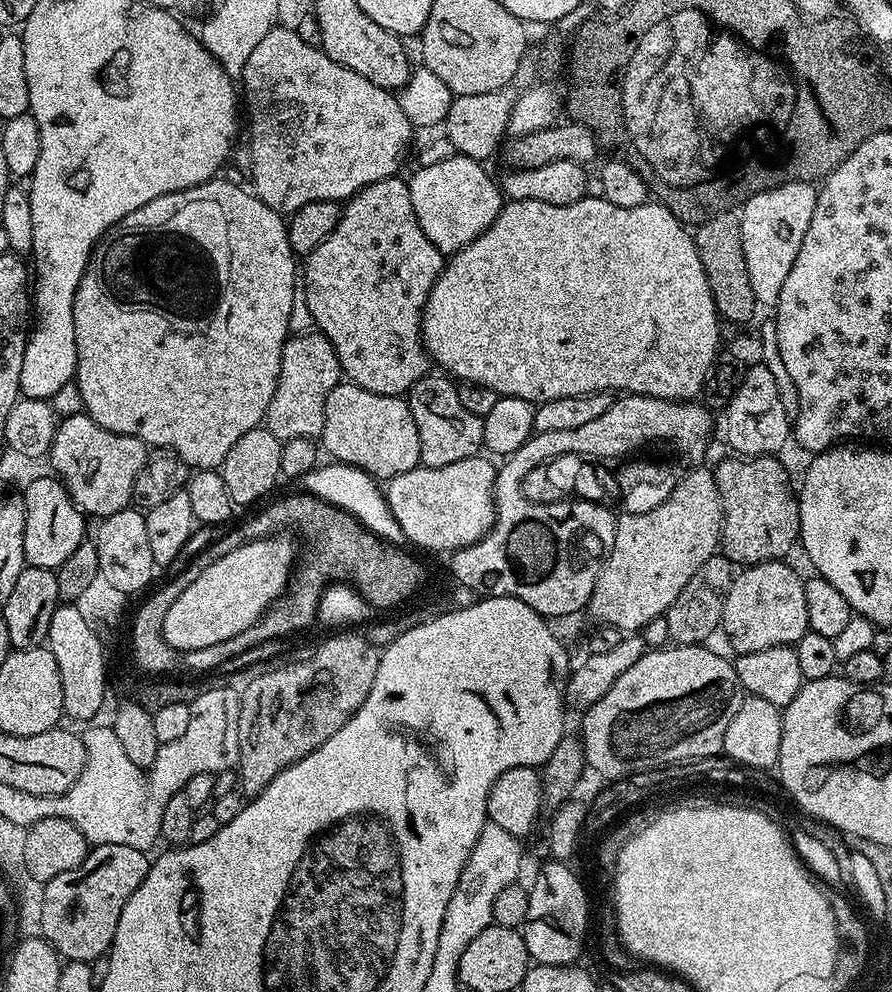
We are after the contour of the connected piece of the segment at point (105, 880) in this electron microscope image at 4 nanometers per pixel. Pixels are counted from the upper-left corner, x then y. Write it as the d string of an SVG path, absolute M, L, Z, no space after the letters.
M98 844L89 851L88 857L74 870L50 878L44 885L45 894L42 903L42 932L45 940L60 953L65 961L87 960L96 962L111 949L112 939L118 930L118 918L122 918L122 906L130 902L130 894L146 878L150 867L148 852L134 850L134 846L117 844Z

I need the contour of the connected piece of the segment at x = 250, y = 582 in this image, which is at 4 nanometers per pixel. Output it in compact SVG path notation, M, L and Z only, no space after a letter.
M277 534L230 550L218 562L199 569L196 577L185 583L182 594L166 610L164 637L177 653L202 650L202 646L214 646L250 630L264 613L288 591L289 583L298 564L298 548L291 535Z

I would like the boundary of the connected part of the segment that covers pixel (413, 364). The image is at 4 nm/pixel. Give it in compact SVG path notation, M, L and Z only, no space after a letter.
M399 175L391 176L366 186L355 196L348 197L346 203L340 209L338 226L334 226L332 233L313 252L309 252L303 261L302 295L306 298L306 306L310 306L313 325L334 346L334 354L338 354L341 373L351 383L362 386L362 390L370 390L370 394L403 397L414 386L414 382L418 382L423 376L429 375L430 357L428 351L424 349L424 335L420 333L420 324L424 320L424 307L430 298L430 290L440 276L441 270L444 269L445 263L445 253L440 252L438 246L434 246L434 242L430 242L430 238L426 238L422 226L418 226L414 206L410 203L407 179L401 178Z

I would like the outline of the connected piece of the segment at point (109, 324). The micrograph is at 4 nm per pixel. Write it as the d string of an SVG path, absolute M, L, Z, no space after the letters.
M213 178L206 184L201 184L195 188L185 188L182 192L171 192L170 194L162 194L158 198L154 198L154 202L146 202L146 206L138 206L138 210L134 210L130 214L126 214L126 218L122 221L123 227L128 228L148 228L144 232L144 236L148 239L148 253L144 256L144 261L139 261L138 276L140 272L140 281L136 284L136 292L140 295L140 300L144 303L144 308L131 308L128 304L119 304L114 297L111 296L109 285L104 282L104 270L100 266L89 266L85 269L78 282L78 288L74 294L74 338L78 346L78 360L76 362L76 378L74 383L78 386L80 397L84 403L83 411L94 422L98 422L98 426L102 426L106 430L110 430L114 434L126 434L127 436L137 436L143 444L151 446L153 449L168 448L174 454L178 454L192 470L216 470L226 458L226 454L230 454L230 446L234 446L234 442L238 442L238 438L242 438L242 434L246 434L250 430L261 427L264 424L264 415L270 406L270 398L274 394L274 390L278 386L278 374L282 366L282 346L287 342L290 335L288 323L290 322L290 306L294 306L294 298L298 294L298 257L290 246L290 238L288 237L288 225L285 217L281 213L274 211L270 206L266 206L266 202L262 202L247 187L240 184L232 184L229 180L223 178Z

